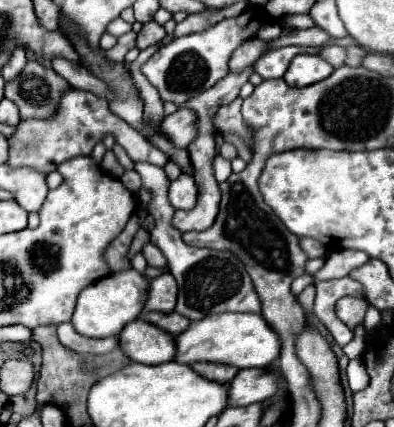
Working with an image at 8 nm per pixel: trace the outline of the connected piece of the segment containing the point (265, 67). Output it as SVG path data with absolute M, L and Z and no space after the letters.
M286 46L280 50L270 50L262 56L262 60L256 60L254 68L262 78L282 78L288 70L288 64L298 54L318 54L322 48Z

